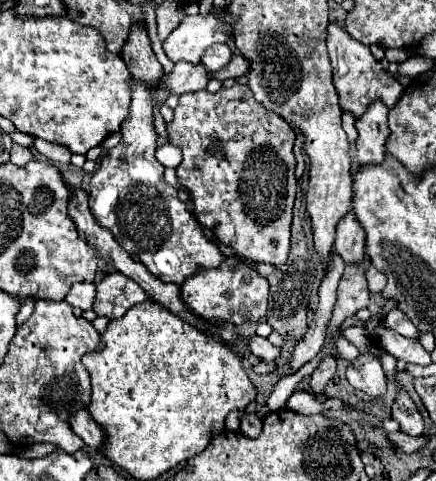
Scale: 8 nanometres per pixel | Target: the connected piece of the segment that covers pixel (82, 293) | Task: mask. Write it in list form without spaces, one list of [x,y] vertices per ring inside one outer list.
[[[76,283],[72,291],[68,293],[68,303],[72,307],[80,307],[82,311],[92,309],[92,297],[96,295],[96,285],[94,283]]]

